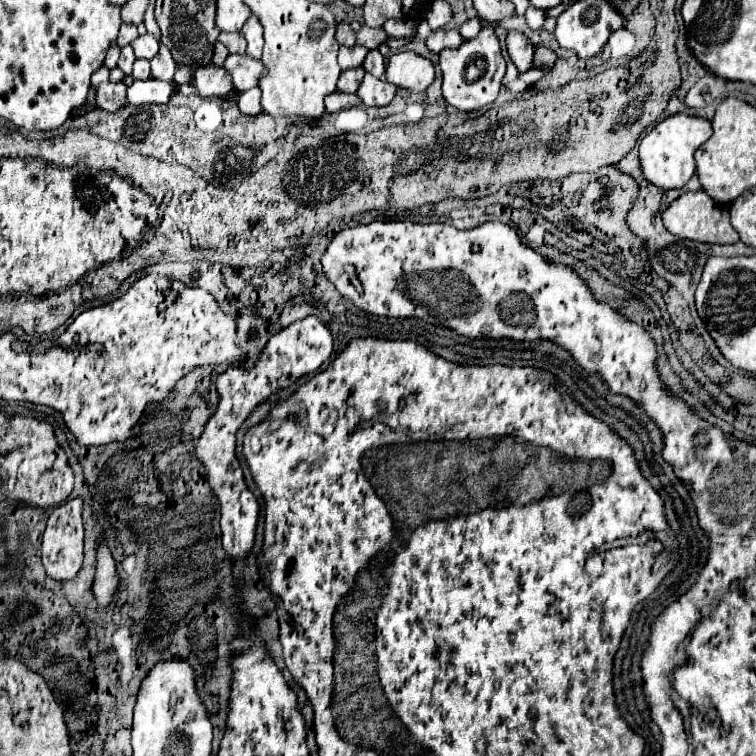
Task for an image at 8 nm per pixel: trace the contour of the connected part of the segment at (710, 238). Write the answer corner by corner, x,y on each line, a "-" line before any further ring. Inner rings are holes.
689,191
677,197
663,211
663,223
667,231
683,239
693,239
701,243
737,243
739,241
739,233
733,229
729,221
729,209
725,205
717,205
705,191

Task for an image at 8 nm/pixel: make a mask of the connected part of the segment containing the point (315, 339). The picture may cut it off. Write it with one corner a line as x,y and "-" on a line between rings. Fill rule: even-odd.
315,315
299,319
271,337
263,353
253,367
229,367
215,381
219,391
219,407
205,425
205,431
197,443
195,455
203,461
209,483
221,501
221,533
223,549
235,561
235,579
241,581
241,571
247,565
247,555
255,541
255,529
259,521
259,501
245,483
243,469
235,455
235,439
243,421
265,403
275,391
293,385
299,377
317,371
333,353
333,335
329,327

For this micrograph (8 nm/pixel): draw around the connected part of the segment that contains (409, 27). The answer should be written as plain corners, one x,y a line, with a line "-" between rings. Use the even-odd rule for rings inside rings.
389,19
383,29
389,37
411,37
415,23
413,19

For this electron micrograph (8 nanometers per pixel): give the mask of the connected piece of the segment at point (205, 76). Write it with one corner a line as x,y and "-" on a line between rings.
201,65
195,71
193,85
197,87
201,97
227,97
233,91
233,81
229,81
229,73
223,67

